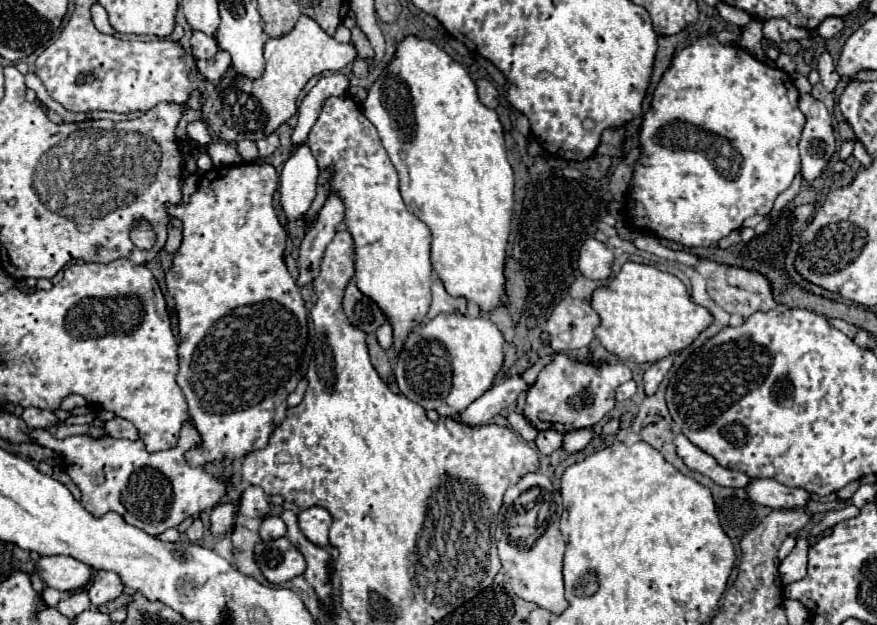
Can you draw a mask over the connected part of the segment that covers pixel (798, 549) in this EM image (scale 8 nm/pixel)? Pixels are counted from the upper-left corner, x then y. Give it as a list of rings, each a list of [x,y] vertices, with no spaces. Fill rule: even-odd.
[[[799,536],[797,538],[797,546],[793,548],[793,552],[779,566],[783,584],[791,584],[791,582],[797,582],[797,580],[805,578],[805,570],[807,570],[807,550],[809,550],[807,540],[803,536]]]

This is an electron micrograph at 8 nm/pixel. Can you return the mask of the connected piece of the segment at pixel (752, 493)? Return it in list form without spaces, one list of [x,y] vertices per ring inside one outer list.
[[[751,480],[745,488],[747,496],[763,506],[781,510],[781,508],[797,508],[805,506],[809,500],[809,492],[803,488],[791,488],[777,480]]]

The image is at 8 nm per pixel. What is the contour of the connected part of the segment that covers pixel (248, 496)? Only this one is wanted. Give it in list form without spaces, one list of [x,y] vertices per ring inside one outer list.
[[[249,486],[241,496],[239,514],[247,518],[265,518],[269,508],[269,496],[259,486]]]

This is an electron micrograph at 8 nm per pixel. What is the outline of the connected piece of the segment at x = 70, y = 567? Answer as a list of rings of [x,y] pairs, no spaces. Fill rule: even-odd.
[[[43,556],[37,564],[43,582],[59,592],[75,592],[91,580],[91,568],[71,556]]]

